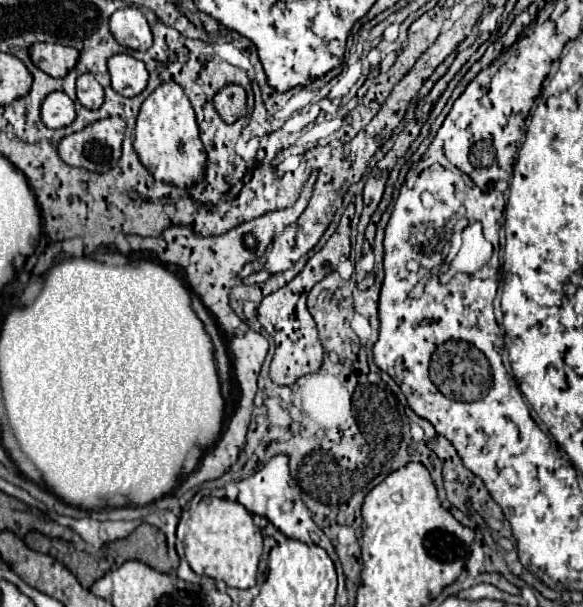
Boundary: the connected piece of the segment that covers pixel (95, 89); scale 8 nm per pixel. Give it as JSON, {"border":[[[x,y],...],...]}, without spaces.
{"border":[[[82,74],[76,80],[76,94],[84,108],[98,110],[104,104],[104,88],[94,78],[94,74]]]}

